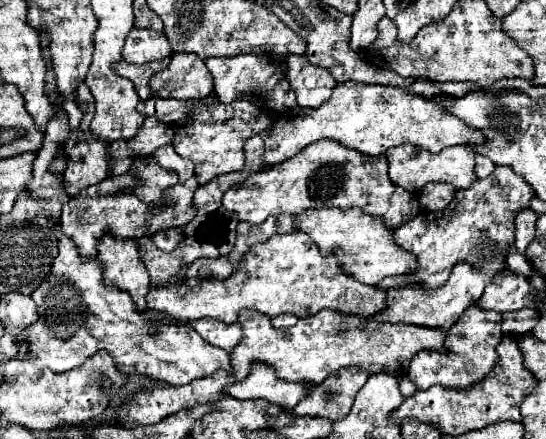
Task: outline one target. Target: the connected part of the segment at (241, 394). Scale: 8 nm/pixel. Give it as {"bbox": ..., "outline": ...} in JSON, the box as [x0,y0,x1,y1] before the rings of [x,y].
{"bbox":[226,363,312,411],"outline":[[[254,363],[252,373],[244,381],[238,381],[236,385],[226,387],[226,393],[236,397],[236,399],[266,399],[270,403],[282,405],[286,411],[292,411],[298,405],[298,401],[308,395],[310,387],[312,387],[310,383],[288,383],[288,381],[282,381],[282,379],[276,377],[272,367],[266,367],[264,363]]]}

